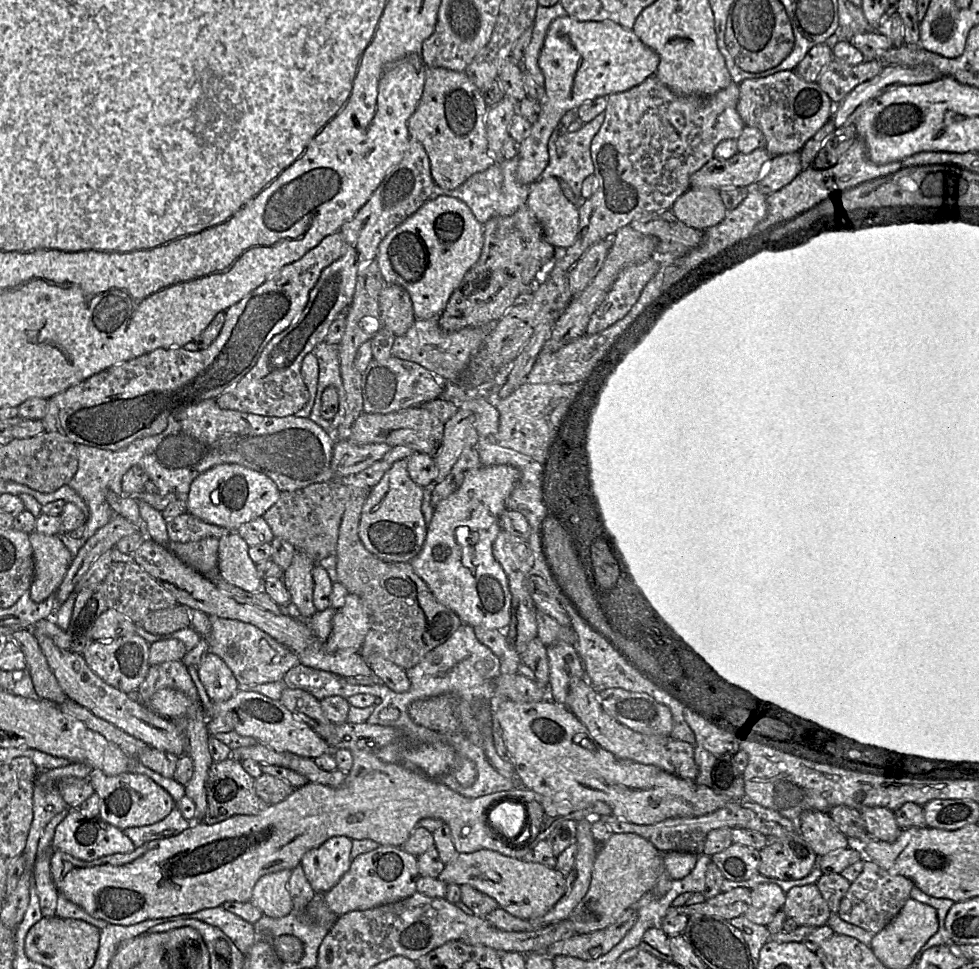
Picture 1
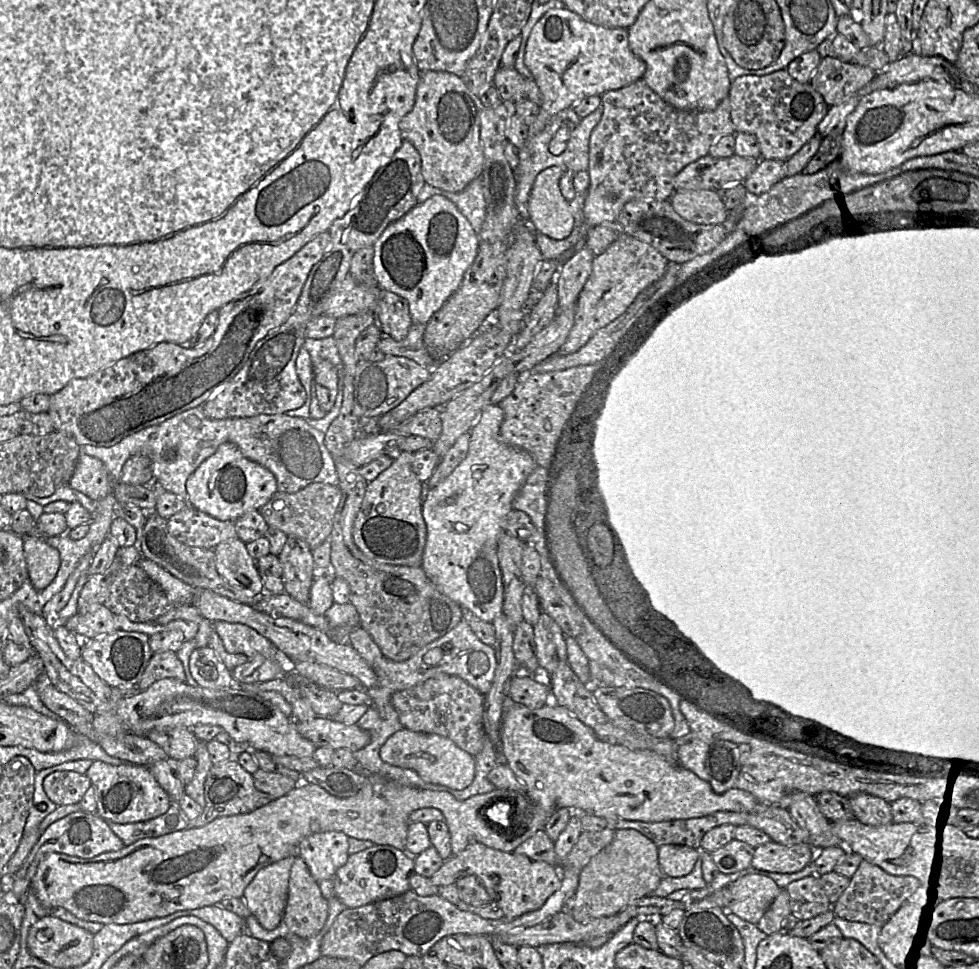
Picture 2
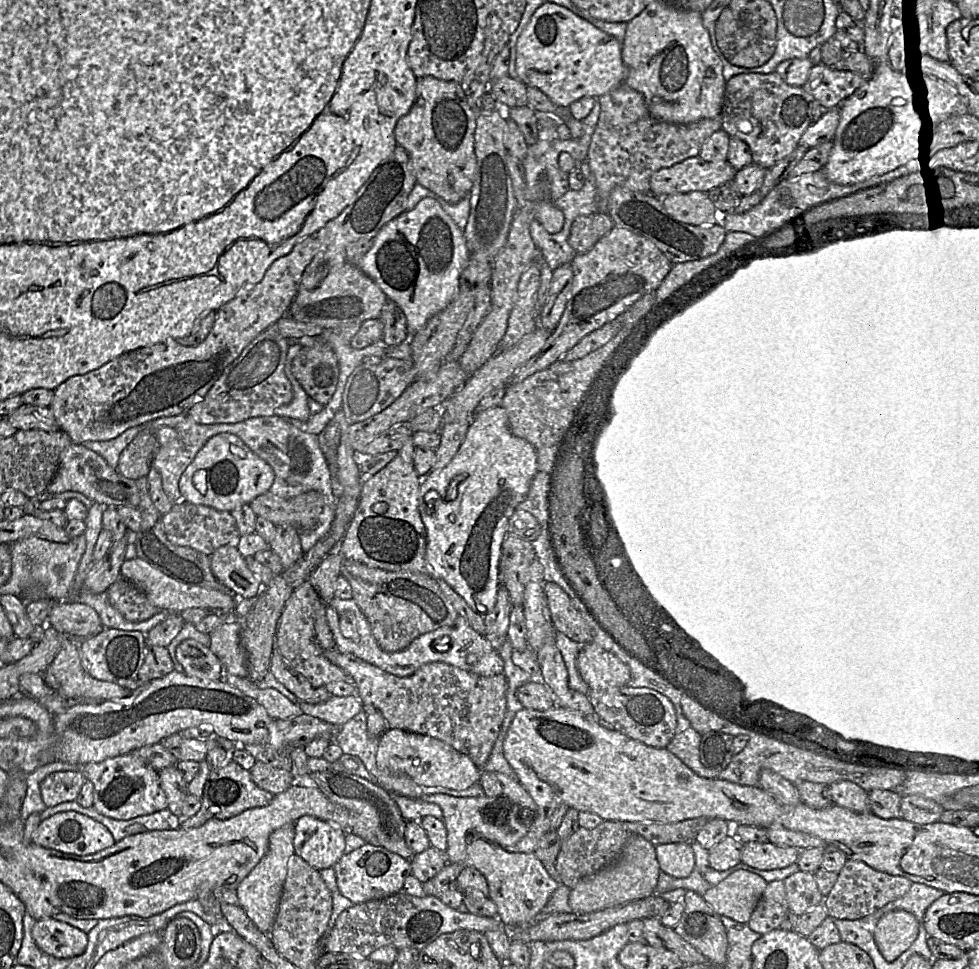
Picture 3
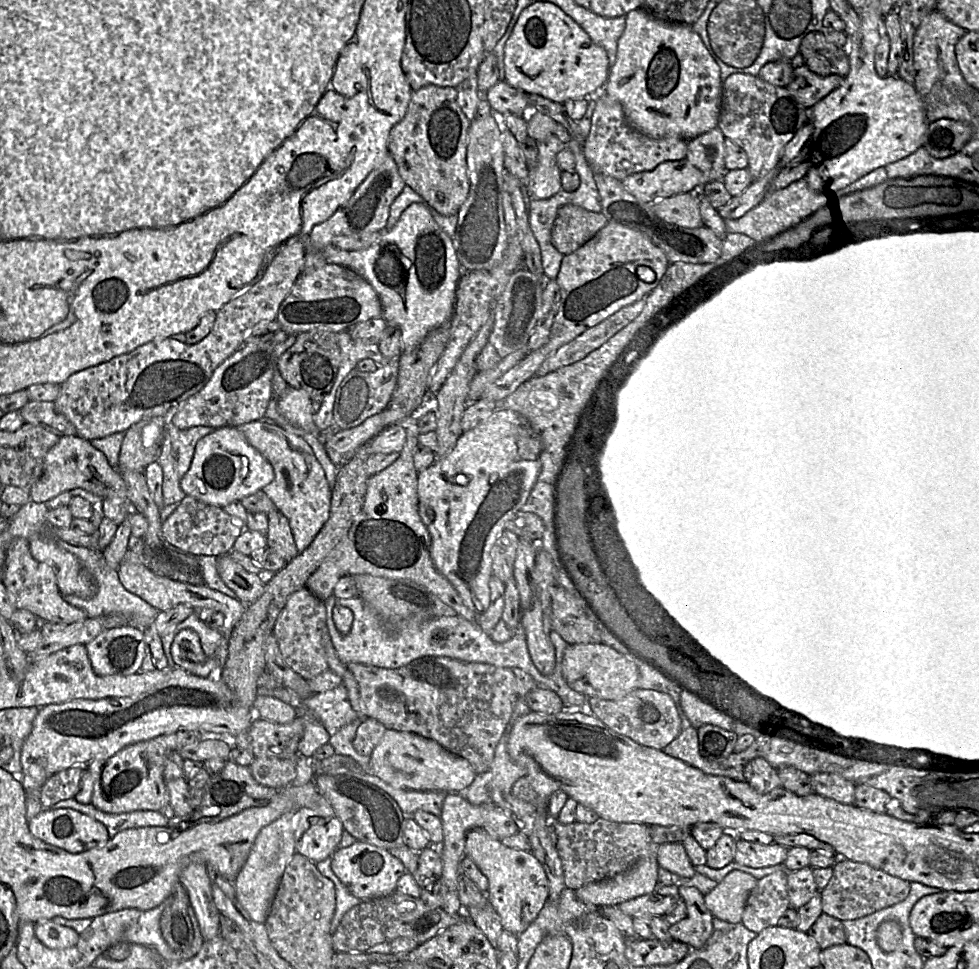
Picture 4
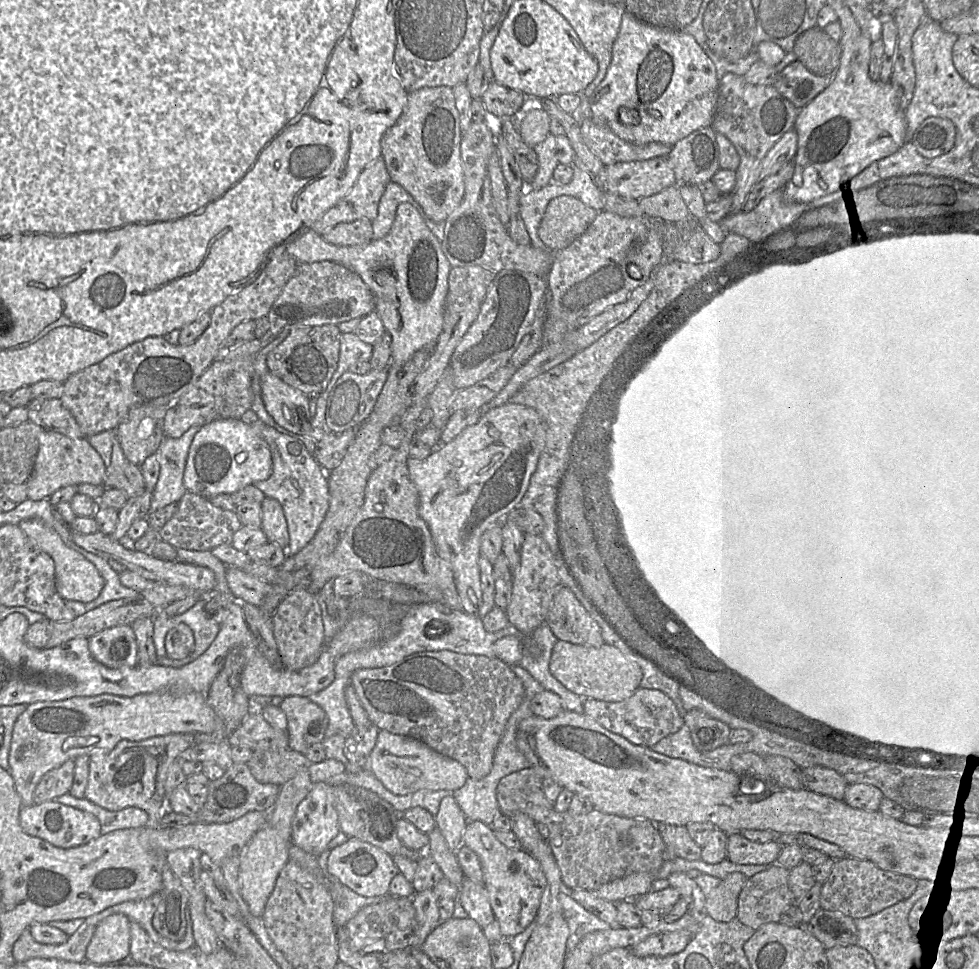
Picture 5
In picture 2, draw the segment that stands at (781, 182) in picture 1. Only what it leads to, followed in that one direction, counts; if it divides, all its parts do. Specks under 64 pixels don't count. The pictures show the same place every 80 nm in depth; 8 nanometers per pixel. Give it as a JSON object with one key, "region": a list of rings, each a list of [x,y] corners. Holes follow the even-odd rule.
{"region":[[[760,159],[756,169],[743,181],[743,184],[750,197],[756,197],[769,190],[784,177],[786,177],[785,161]]]}

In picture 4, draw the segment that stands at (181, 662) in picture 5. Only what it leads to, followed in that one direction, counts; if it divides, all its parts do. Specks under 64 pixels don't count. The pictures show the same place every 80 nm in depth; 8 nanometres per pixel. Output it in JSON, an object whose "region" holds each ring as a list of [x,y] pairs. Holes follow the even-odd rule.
{"region":[[[195,612],[188,618],[179,623],[174,631],[170,632],[165,639],[165,653],[169,668],[173,669],[173,659],[171,655],[171,645],[175,636],[183,629],[191,629],[196,632],[200,639],[202,649],[207,657],[214,656],[215,650],[222,638],[220,629],[212,629],[206,623],[200,620]]]}

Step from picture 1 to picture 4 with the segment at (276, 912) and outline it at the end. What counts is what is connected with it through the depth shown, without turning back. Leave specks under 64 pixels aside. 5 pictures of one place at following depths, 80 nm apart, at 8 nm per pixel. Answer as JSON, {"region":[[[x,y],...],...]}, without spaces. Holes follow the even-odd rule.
{"region":[[[297,810],[283,814],[258,833],[248,858],[233,881],[236,898],[256,922],[264,924],[288,862],[296,853],[294,822]]]}

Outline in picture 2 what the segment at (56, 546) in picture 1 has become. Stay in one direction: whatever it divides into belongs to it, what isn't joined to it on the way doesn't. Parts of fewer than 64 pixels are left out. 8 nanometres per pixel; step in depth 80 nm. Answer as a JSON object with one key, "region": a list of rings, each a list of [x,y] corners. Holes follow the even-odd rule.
{"region":[[[26,535],[23,552],[29,580],[34,589],[45,589],[55,578],[60,567],[60,554],[42,535]]]}

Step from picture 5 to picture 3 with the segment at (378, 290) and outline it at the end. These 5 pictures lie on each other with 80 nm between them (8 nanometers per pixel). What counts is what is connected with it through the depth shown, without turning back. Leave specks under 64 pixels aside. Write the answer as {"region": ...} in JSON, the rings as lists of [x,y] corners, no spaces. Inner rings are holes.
{"region":[[[424,198],[410,211],[405,211],[385,224],[373,239],[371,249],[356,267],[372,279],[389,301],[405,314],[408,335],[414,336],[436,313],[444,310],[456,297],[460,276],[470,262],[470,255],[461,229],[433,198]]]}

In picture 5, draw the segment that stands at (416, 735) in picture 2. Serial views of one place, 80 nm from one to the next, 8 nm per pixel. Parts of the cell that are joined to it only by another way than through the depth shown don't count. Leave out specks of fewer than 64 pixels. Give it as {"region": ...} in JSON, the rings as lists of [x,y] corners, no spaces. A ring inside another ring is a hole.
{"region":[[[380,730],[376,745],[368,759],[367,768],[395,795],[412,794],[420,790],[455,791],[464,786],[468,774],[463,765],[446,757],[420,740]]]}

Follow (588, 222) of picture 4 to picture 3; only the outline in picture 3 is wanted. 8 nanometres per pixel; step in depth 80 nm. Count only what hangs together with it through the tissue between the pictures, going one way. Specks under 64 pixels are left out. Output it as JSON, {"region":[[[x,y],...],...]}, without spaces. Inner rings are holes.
{"region":[[[606,213],[579,216],[572,223],[568,243],[576,254],[587,253],[613,227],[614,223]]]}

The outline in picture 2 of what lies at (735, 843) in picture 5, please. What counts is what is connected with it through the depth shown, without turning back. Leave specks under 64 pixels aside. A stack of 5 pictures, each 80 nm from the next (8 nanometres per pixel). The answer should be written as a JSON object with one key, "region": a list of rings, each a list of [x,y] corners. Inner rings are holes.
{"region":[[[769,841],[754,848],[751,866],[773,873],[795,873],[814,861],[814,851],[809,844],[786,846]]]}

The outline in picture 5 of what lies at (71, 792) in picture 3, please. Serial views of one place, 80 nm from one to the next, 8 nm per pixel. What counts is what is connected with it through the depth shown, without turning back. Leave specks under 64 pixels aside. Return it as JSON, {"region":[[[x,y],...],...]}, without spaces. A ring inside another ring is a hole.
{"region":[[[67,760],[61,766],[48,771],[34,790],[34,803],[55,800],[57,797],[69,793],[73,777],[74,760]]]}

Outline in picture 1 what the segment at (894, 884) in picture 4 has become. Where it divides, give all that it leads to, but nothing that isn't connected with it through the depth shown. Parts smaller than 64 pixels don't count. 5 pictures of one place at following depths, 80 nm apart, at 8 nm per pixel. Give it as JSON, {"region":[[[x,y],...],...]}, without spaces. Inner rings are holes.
{"region":[[[863,859],[863,869],[842,898],[838,915],[846,922],[857,925],[871,933],[882,930],[902,909],[910,898],[913,881],[903,875],[891,874],[877,863]]]}

